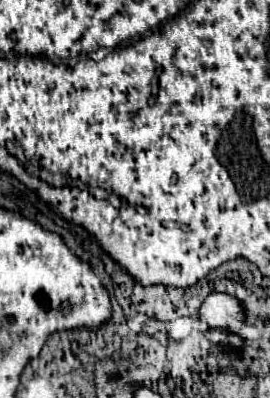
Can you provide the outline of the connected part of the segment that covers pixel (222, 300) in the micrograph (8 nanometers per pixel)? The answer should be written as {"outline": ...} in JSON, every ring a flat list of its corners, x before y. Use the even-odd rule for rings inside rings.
{"outline":[[212,292,200,308,200,318,204,322,208,322,212,330,226,332,228,320,230,318,242,320,244,312,242,312,242,306,236,298,232,298,228,294,222,294,222,292]]}

